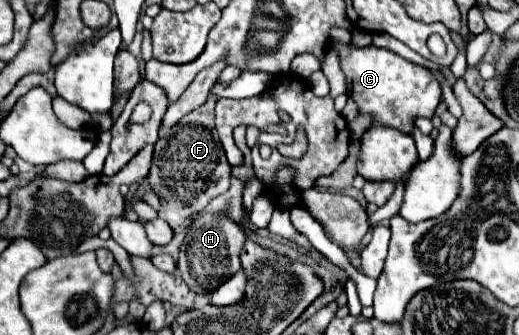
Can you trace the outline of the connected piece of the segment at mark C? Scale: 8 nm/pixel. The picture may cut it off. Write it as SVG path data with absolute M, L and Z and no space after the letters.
M340 45L340 63L346 75L346 93L358 105L360 113L372 113L374 125L396 127L402 133L412 133L416 117L432 117L440 97L442 85L434 73L414 65L390 49L362 47L352 49L350 45Z

